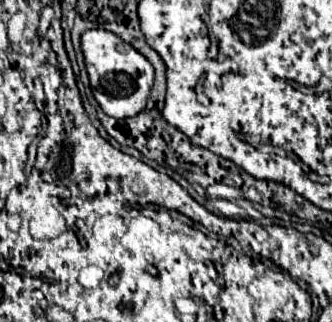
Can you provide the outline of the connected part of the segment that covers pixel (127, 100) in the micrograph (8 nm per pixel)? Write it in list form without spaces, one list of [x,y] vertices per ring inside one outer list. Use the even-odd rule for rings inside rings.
[[[90,29],[82,35],[82,53],[90,75],[92,95],[106,115],[126,119],[138,115],[146,107],[154,85],[154,67],[130,43],[106,29]]]

